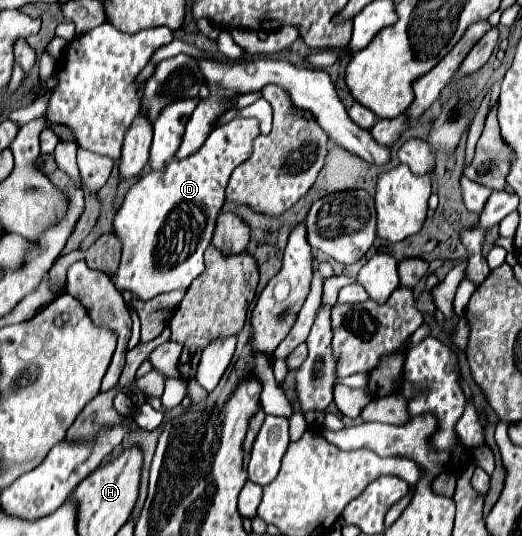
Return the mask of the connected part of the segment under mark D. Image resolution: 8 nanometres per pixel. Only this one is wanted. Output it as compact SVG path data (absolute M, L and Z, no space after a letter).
M233 119L221 127L215 127L209 137L205 139L203 147L189 155L187 159L173 159L167 165L167 171L163 175L157 175L155 171L143 175L125 195L115 221L113 229L123 245L121 265L115 275L115 287L119 291L131 291L137 299L149 301L155 295L169 293L175 289L187 289L191 281L203 273L203 253L211 243L213 229L215 229L215 217L223 205L223 193L229 181L229 175L237 165L241 165L251 155L251 141L259 135L259 125L255 119Z

